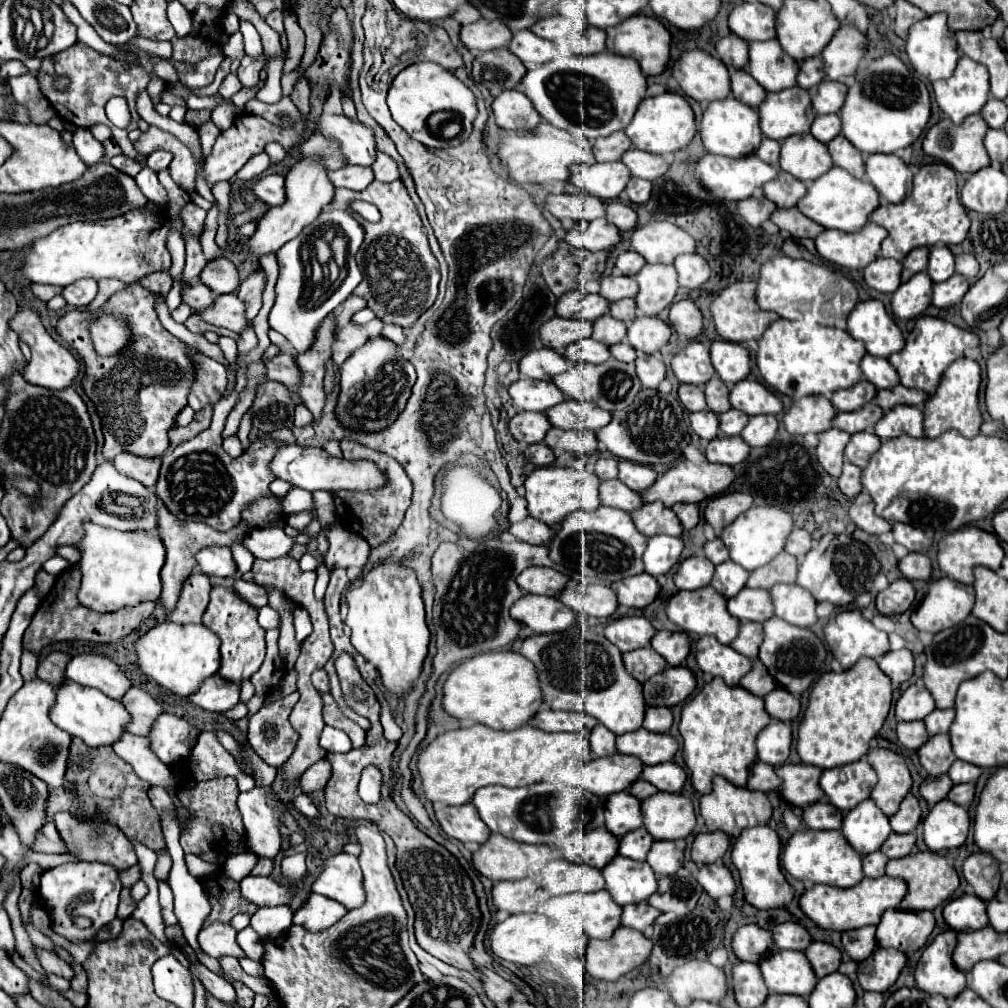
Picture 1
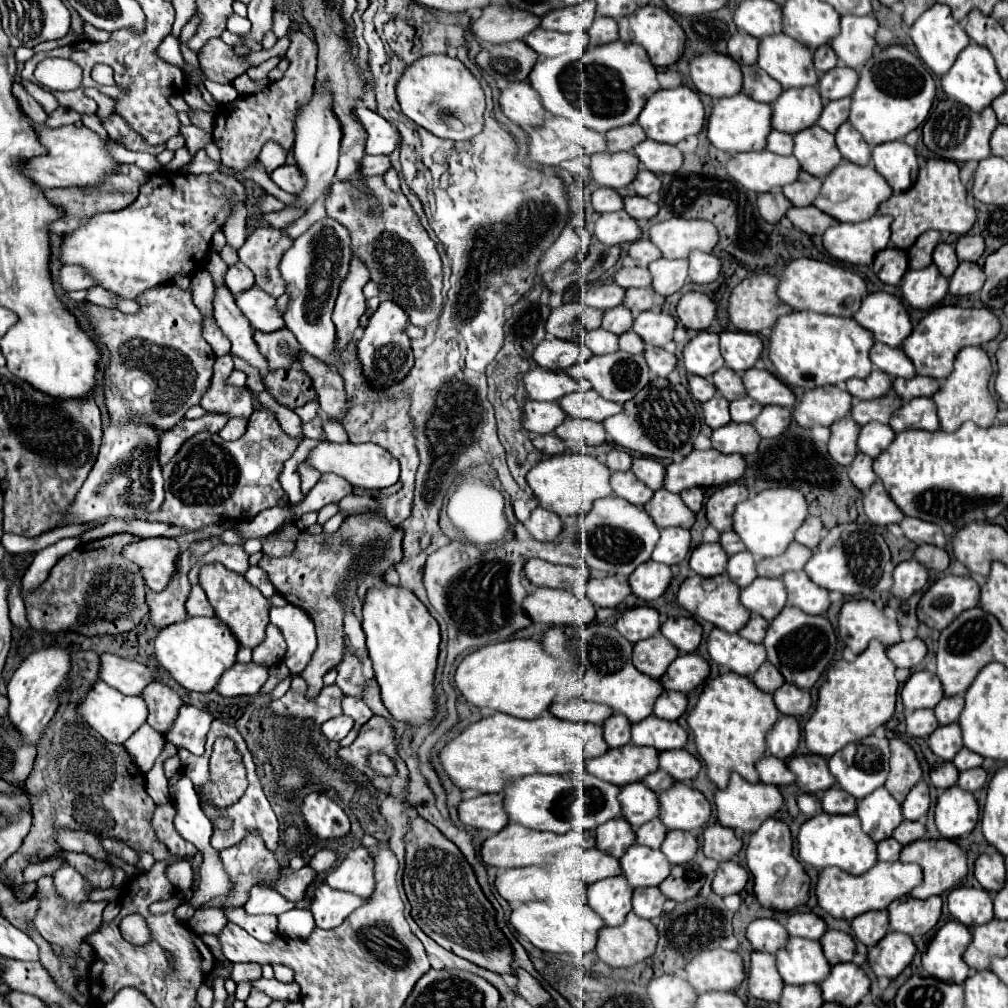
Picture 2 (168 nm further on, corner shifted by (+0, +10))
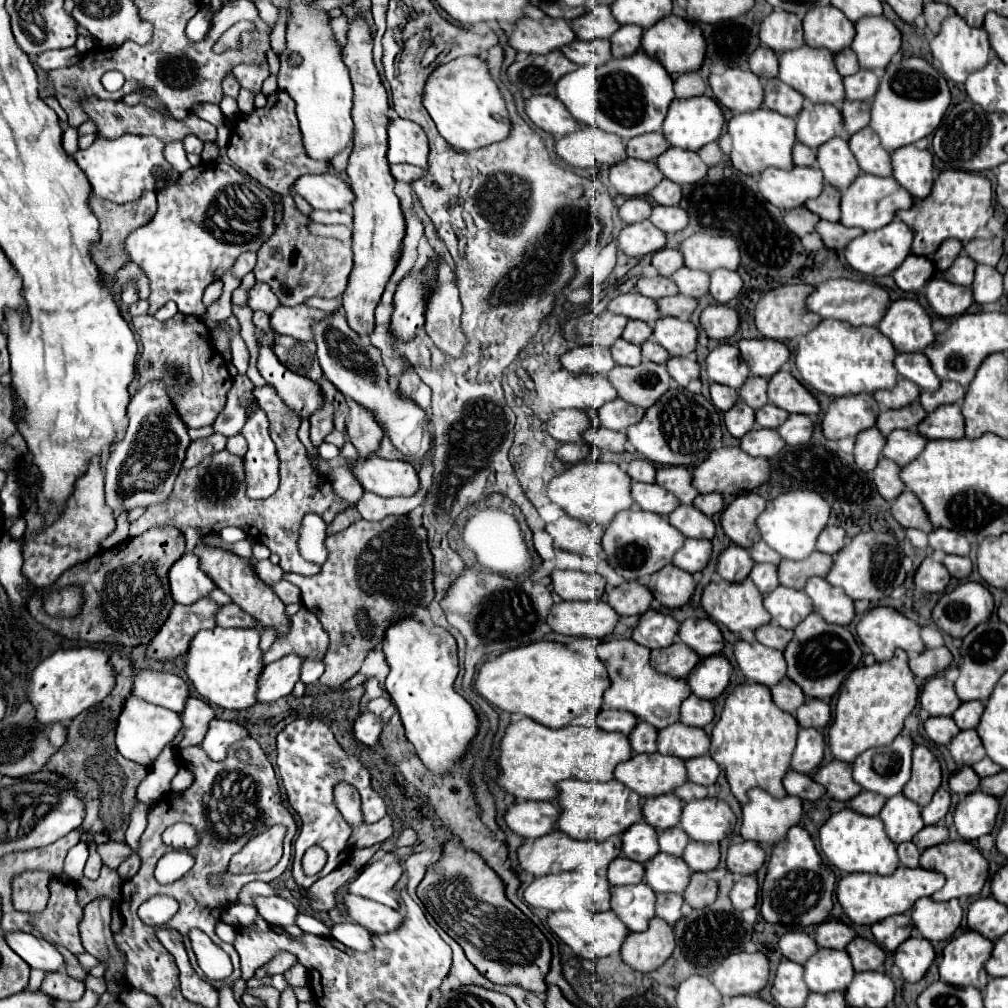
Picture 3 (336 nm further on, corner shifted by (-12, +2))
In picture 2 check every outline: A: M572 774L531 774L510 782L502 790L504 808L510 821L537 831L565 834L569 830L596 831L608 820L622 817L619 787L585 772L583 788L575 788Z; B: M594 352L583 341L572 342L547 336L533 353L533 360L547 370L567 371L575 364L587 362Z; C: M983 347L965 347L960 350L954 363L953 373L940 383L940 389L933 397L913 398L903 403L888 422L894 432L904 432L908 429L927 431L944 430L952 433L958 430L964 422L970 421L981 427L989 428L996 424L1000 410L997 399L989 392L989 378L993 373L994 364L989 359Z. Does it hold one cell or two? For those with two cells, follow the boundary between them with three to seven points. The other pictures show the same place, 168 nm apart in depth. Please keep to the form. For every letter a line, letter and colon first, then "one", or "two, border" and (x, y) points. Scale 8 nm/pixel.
A: one
B: one
C: two, border (933, 397), (932, 400), (936, 406), (940, 429)

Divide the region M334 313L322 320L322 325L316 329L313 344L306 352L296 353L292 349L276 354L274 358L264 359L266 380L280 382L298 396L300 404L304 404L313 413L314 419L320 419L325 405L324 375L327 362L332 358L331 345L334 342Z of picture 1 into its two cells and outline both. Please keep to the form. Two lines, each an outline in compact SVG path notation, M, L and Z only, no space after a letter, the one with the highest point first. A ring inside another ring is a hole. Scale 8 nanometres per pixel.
M334 313L327 315L322 320L322 325L316 329L313 344L306 352L294 353L294 361L297 369L300 370L300 379L298 379L297 387L292 388L292 392L298 396L300 404L304 404L308 410L313 413L314 419L320 419L322 410L325 405L326 393L324 390L324 375L327 371L327 362L332 358L331 345L334 342Z
M290 349L276 354L274 358L264 359L266 380L280 382L289 389L297 387L300 370L295 364L294 353Z

